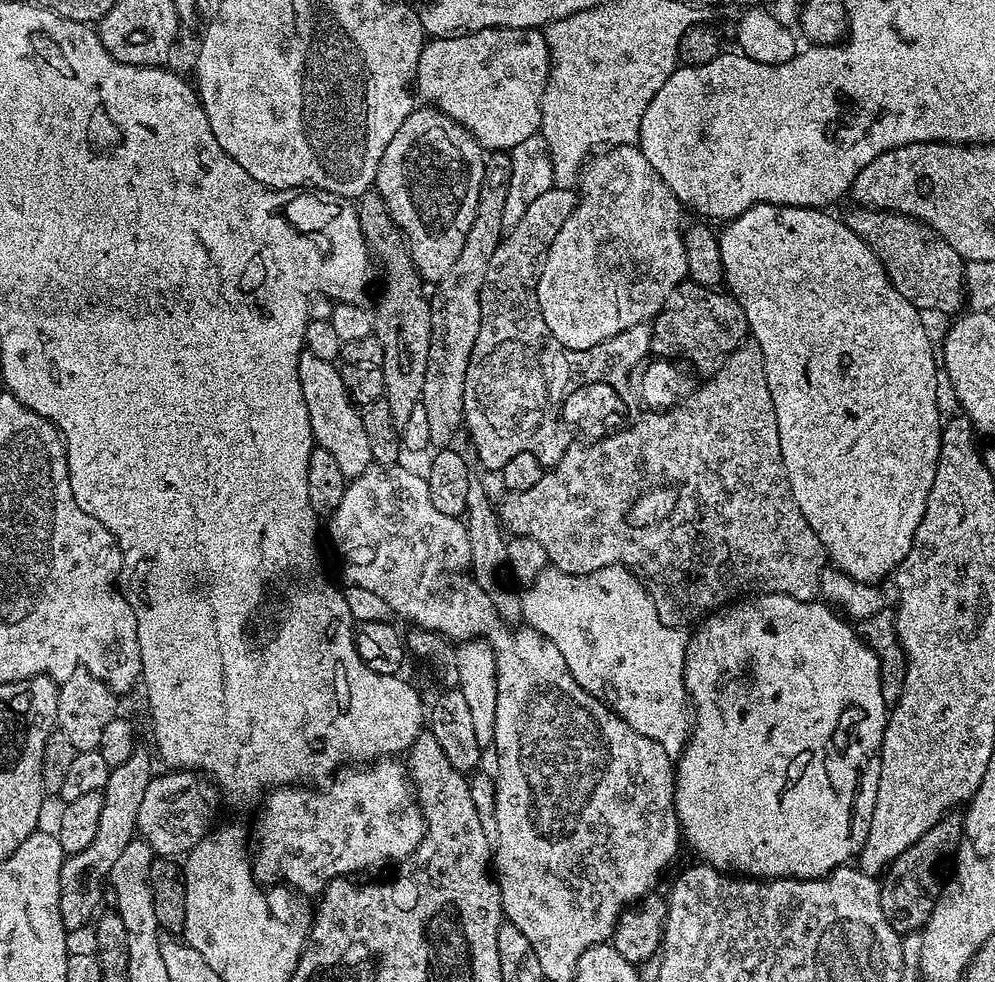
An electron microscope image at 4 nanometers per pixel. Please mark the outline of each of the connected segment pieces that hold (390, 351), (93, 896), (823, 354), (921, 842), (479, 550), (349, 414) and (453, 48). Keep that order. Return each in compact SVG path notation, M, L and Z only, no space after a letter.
M369 190L361 194L355 201L358 222L362 230L362 238L375 259L384 263L384 289L380 292L380 301L374 307L373 335L382 342L383 346L383 384L384 399L390 406L390 413L394 426L398 431L405 428L407 419L410 418L414 406L421 403L422 389L424 388L424 374L426 372L426 360L428 358L428 346L430 346L431 306L429 297L424 294L425 281L419 270L414 266L412 249L408 239L402 234L402 230L390 218L386 210L384 199L375 190Z
M140 746L133 747L132 756L126 758L122 766L109 771L103 791L102 815L94 839L91 840L90 846L86 846L86 850L65 859L60 871L60 913L65 929L80 928L88 919L91 921L97 915L96 907L104 896L104 888L106 892L110 870L122 850L126 850L126 846L130 846L130 842L137 835L138 806L142 802L146 786L150 786L154 775L153 753L149 752Z
M756 204L750 210L743 212L742 215L735 216L734 219L727 221L723 225L724 233L721 231L718 239L720 241L720 253L722 254L722 266L724 267L724 284L736 303L742 306L742 310L746 314L751 339L762 350L762 358L766 366L766 382L770 386L770 398L774 402L774 414L778 418L778 438L782 446L782 462L788 472L788 481L790 482L790 490L794 494L794 502L798 502L798 510L802 510L802 518L806 518L806 522L810 522L810 530L814 530L814 534L818 534L827 559L835 567L840 568L846 574L850 574L850 578L861 580L867 584L874 584L883 581L883 576L891 577L895 573L896 567L906 558L906 554L910 554L914 534L918 530L918 522L922 522L922 518L926 514L926 506L930 498L930 486L934 486L934 474L938 470L938 450L940 449L940 429L942 427L940 408L936 405L938 356L937 353L936 356L932 353L932 340L928 337L927 330L924 329L923 318L925 319L925 317L922 315L921 309L915 308L906 298L902 298L902 294L898 294L898 290L894 290L882 262L876 257L874 250L870 250L867 242L858 234L854 234L854 230L850 230L848 223L841 217L839 220L838 217L831 216L830 213L831 211L819 208L799 208L798 206L785 208L782 204Z
M951 812L930 828L914 845L908 847L888 865L879 881L879 901L882 912L890 926L901 936L917 933L923 929L926 921L940 896L942 880L937 874L940 864L946 858L951 859L960 847L964 833L963 815Z
M479 478L470 482L470 490L466 494L466 523L468 526L468 537L470 538L470 562L472 563L472 577L486 590L496 607L496 612L501 620L505 622L516 622L521 619L520 596L512 593L504 585L506 577L507 544L505 533L502 531L500 516L494 500L487 496Z
M306 350L298 358L298 382L302 386L302 398L310 414L312 439L317 445L330 450L331 456L338 462L345 478L361 476L367 468L373 467L374 461L370 450L370 441L366 436L361 409L352 403L342 382L340 368L326 358L317 358Z
M487 28L486 30L478 30L474 34L466 34L458 38L429 39L425 43L422 54L418 58L414 88L418 93L419 99L420 96L424 99L421 101L425 105L440 109L440 111L445 112L454 122L461 124L479 142L481 148L498 152L508 152L509 149L525 141L526 138L530 138L532 135L539 133L540 119L542 118L540 103L542 102L542 94L548 85L548 72L551 69L552 56L548 53L548 43L544 38L543 31L534 28Z

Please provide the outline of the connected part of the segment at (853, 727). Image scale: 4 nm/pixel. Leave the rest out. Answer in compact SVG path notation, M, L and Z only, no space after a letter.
M756 594L743 602L733 602L699 621L698 627L688 636L688 649L686 650L686 662L684 663L684 681L686 682L690 707L694 713L694 727L691 736L688 738L688 744L684 747L684 752L678 757L678 761L674 766L676 774L674 820L675 823L680 825L683 843L687 847L689 844L696 851L695 859L716 868L719 872L743 874L748 878L762 880L818 880L836 868L845 867L851 861L848 859L851 856L853 859L864 844L864 839L870 826L870 818L874 814L874 802L878 798L878 778L880 777L880 747L884 737L884 727L888 725L890 711L889 705L885 704L882 698L882 682L880 681L878 658L874 654L874 650L870 650L868 645L860 639L857 629L832 605L823 603L819 599L799 600L782 594L770 594L769 596Z

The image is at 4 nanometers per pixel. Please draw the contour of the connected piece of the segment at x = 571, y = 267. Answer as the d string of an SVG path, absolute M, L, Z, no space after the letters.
M617 144L593 155L585 163L578 177L576 208L570 214L570 218L566 218L566 222L562 222L562 226L546 254L546 262L542 266L536 283L538 306L542 310L542 318L546 318L546 326L550 330L550 334L554 334L554 338L558 338L558 342L562 342L562 346L566 346L570 350L590 350L594 346L622 334L623 331L630 330L632 326L651 321L657 314L664 311L666 305L673 299L674 293L681 284L685 283L688 275L684 228L682 227L685 223L684 215L686 212L680 199L672 193L670 186L666 186L666 182L662 182L662 178L658 178L658 170L654 170L654 166L650 166L650 162L646 162L646 158L636 144Z

